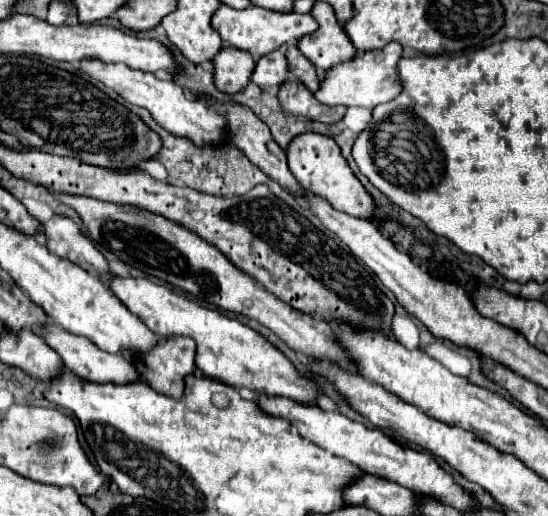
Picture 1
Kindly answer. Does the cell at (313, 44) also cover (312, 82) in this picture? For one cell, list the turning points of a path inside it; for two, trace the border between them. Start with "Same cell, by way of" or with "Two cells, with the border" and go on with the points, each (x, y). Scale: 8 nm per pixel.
Two cells, with the border (296, 43), (296, 45), (299, 47), (299, 50), (301, 50), (301, 52), (318, 68), (318, 71), (321, 72)

